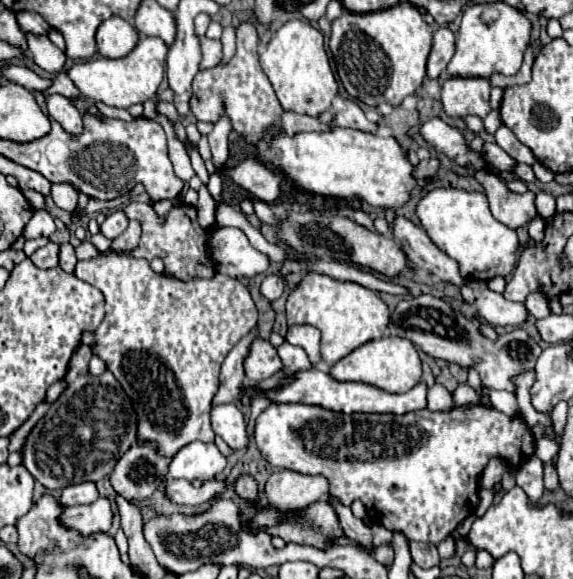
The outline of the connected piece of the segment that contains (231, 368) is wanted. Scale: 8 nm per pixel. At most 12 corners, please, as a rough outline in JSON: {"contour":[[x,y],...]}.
{"contour":[[253,328],[227,354],[221,366],[221,386],[213,404],[233,402],[243,386],[243,360]]}

